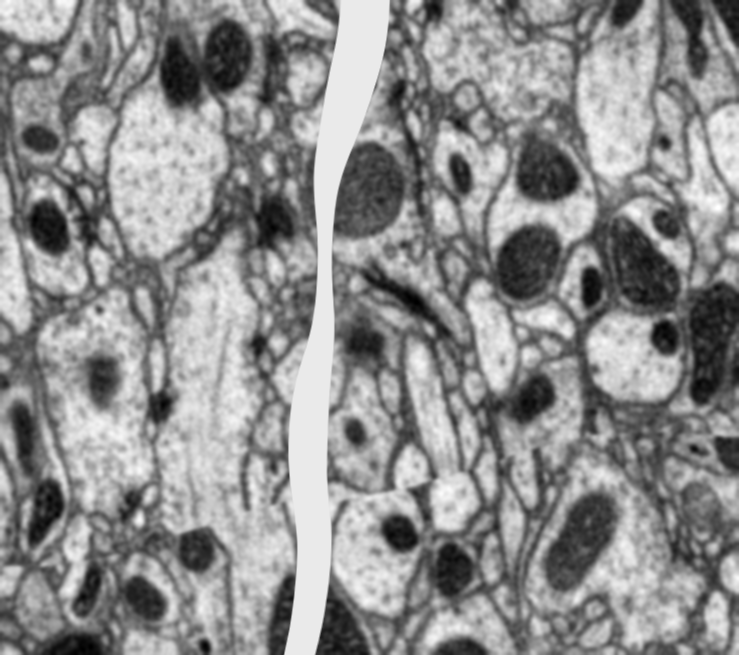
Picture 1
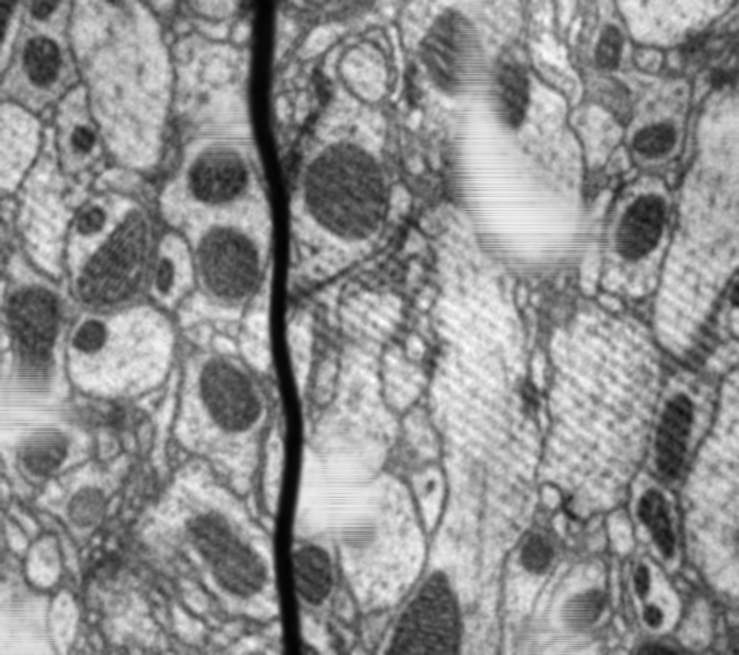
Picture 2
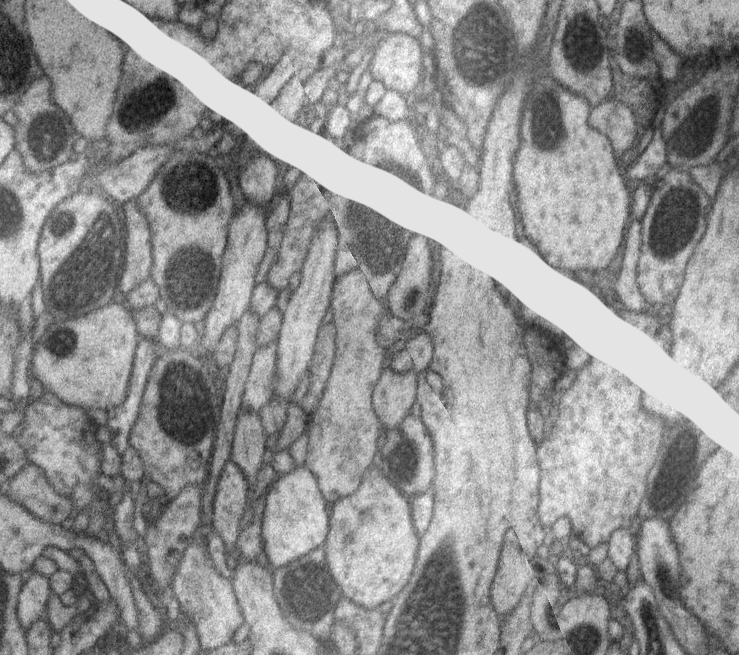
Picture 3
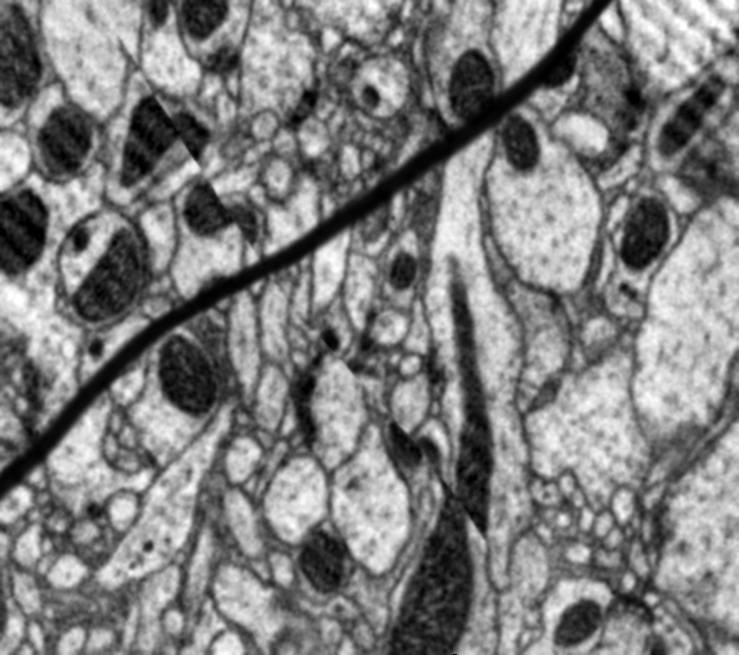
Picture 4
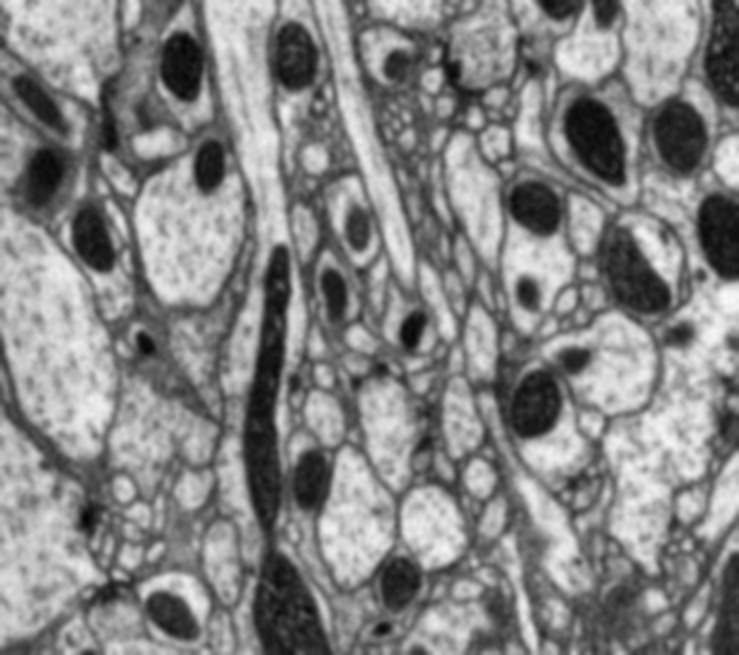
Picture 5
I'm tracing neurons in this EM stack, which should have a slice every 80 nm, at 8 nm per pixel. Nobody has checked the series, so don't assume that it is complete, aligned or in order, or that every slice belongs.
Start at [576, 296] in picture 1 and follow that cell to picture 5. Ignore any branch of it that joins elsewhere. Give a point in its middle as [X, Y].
[587, 223]

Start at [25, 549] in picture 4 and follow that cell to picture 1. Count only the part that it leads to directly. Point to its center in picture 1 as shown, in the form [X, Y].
[716, 630]

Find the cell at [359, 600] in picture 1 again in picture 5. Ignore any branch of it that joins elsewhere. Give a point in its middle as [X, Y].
[357, 528]

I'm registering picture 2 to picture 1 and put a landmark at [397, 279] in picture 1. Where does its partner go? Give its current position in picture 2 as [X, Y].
[309, 276]

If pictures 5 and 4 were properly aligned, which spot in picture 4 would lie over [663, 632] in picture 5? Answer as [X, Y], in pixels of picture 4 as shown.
[53, 603]

